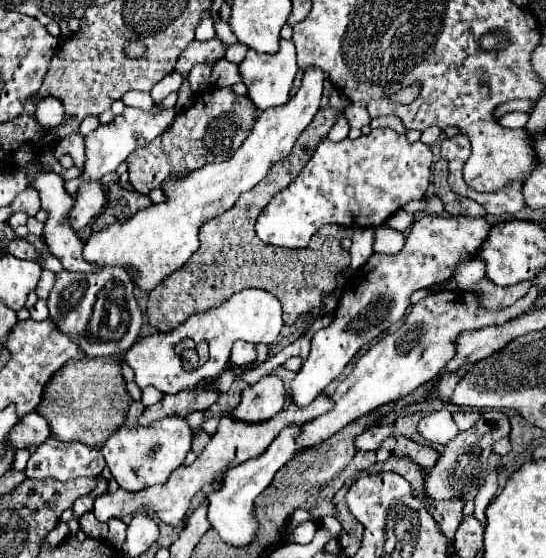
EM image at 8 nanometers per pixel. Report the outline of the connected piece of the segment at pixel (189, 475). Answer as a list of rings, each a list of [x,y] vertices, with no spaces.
[[[321,392],[309,406],[305,408],[297,408],[297,404],[289,402],[279,414],[275,414],[273,418],[269,418],[269,422],[241,422],[241,420],[231,420],[231,418],[221,418],[221,424],[217,428],[217,432],[211,436],[209,444],[205,446],[205,450],[197,456],[197,460],[191,466],[179,466],[165,484],[157,484],[151,486],[149,490],[139,490],[137,494],[129,494],[127,490],[117,490],[113,494],[103,494],[95,500],[93,506],[93,514],[97,516],[97,520],[107,522],[109,518],[123,518],[127,514],[135,514],[135,512],[147,512],[159,520],[163,520],[165,524],[171,526],[179,526],[185,522],[185,514],[191,506],[191,498],[203,490],[205,486],[215,486],[219,484],[219,488],[223,486],[223,478],[225,472],[231,470],[233,466],[237,466],[237,462],[247,462],[251,458],[261,456],[267,446],[275,440],[275,436],[281,432],[281,428],[289,426],[289,424],[299,424],[299,422],[309,422],[325,412],[329,412],[333,406],[331,396],[327,396],[325,392]]]

